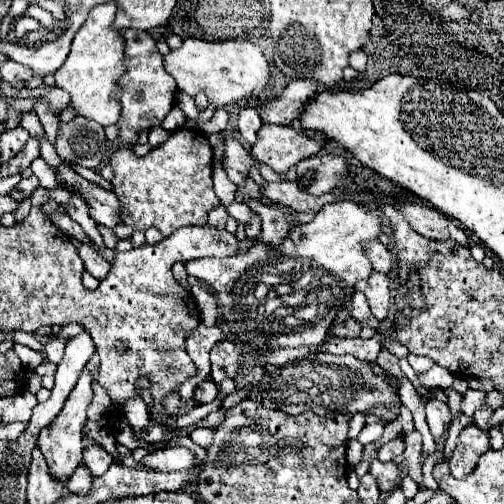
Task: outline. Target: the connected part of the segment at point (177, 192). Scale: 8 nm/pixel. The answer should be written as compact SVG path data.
M180 128L164 144L146 156L136 156L130 146L118 148L110 166L114 170L114 192L120 198L122 220L136 230L158 228L162 236L170 236L182 226L202 226L208 212L220 200L212 188L212 148L202 132Z

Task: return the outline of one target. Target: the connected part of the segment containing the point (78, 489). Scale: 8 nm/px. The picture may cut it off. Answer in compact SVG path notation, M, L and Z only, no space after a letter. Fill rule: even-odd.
M80 464L76 468L76 472L70 476L70 482L68 482L68 490L74 492L74 494L86 494L92 486L92 476L90 476L90 470Z

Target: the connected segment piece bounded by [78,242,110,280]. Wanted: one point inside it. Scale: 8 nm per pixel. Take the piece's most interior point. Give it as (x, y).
(93, 262)

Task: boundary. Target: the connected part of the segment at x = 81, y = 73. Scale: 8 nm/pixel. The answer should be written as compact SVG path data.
M116 2L98 4L90 10L86 22L80 26L72 40L72 50L62 64L62 68L54 74L56 86L70 92L70 106L76 110L76 114L94 120L102 126L116 124L120 118L122 106L114 98L114 94L120 94L118 78L126 72L124 68L124 40L120 30L114 28L114 16L116 16Z

